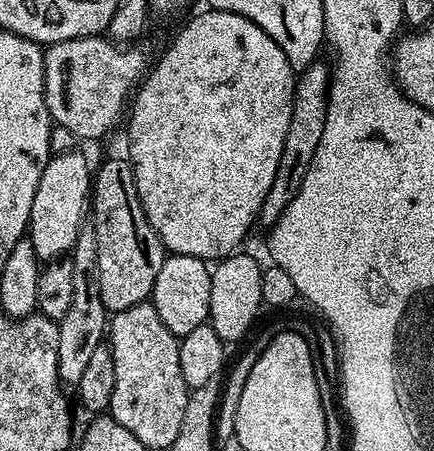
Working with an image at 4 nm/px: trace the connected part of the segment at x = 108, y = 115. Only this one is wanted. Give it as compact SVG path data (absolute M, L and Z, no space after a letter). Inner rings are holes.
M102 35L45 46L44 91L53 124L63 125L78 139L112 132L114 124L121 117L123 120L128 102L148 69L145 55L134 48L138 47L127 47Z

